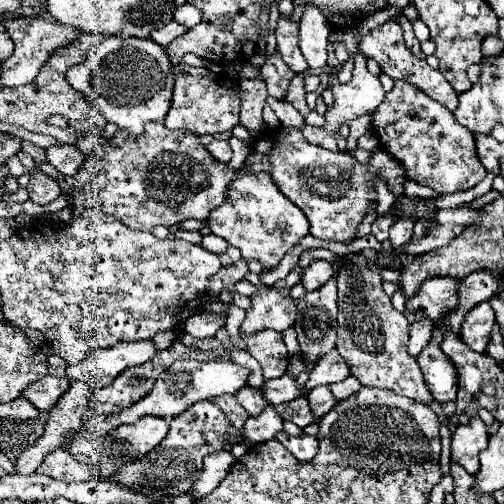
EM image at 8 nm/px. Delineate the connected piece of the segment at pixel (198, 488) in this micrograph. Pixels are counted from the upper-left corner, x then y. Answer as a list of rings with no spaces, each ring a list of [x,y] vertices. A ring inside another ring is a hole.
[[[220,450],[220,452],[208,454],[204,458],[202,474],[194,482],[194,486],[192,486],[192,490],[188,494],[194,496],[194,498],[208,496],[208,492],[212,492],[220,484],[220,480],[224,480],[224,476],[230,472],[230,468],[232,468],[234,462],[236,462],[236,458],[228,450]]]

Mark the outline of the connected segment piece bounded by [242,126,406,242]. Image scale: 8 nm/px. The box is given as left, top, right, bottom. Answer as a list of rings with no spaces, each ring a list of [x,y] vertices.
[[[280,126],[276,130],[264,130],[254,140],[252,152],[242,164],[242,172],[270,174],[272,182],[282,190],[282,194],[306,214],[312,236],[322,240],[348,242],[354,238],[358,226],[362,224],[362,218],[368,212],[368,202],[376,200],[376,194],[372,192],[372,172],[378,172],[386,180],[388,190],[394,196],[396,192],[404,190],[404,168],[382,148],[370,154],[370,166],[362,166],[356,162],[356,158],[344,152],[330,152],[322,146],[310,144],[298,128]]]

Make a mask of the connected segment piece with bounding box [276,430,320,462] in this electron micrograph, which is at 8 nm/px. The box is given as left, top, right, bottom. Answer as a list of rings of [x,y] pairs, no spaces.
[[[278,432],[276,440],[282,442],[300,462],[310,462],[316,454],[318,454],[318,438],[316,436],[308,436],[308,434],[298,434],[298,436],[290,436],[288,432]]]

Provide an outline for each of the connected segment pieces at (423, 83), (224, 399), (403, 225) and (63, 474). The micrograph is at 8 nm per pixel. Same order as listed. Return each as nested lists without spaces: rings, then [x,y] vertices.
[[[388,20],[382,26],[370,30],[366,36],[362,36],[362,40],[360,40],[360,52],[366,58],[376,60],[380,64],[382,72],[388,74],[392,80],[408,80],[410,84],[414,84],[422,92],[426,92],[430,98],[434,98],[436,102],[440,102],[442,106],[446,106],[450,112],[454,112],[458,108],[458,94],[454,92],[454,88],[448,84],[448,80],[442,76],[440,70],[432,70],[426,64],[426,60],[420,60],[420,58],[412,56],[412,52],[404,44],[402,28],[400,28],[400,24],[396,20]]]
[[[236,394],[216,396],[212,402],[224,412],[224,416],[228,418],[228,422],[230,422],[232,428],[236,428],[236,430],[242,430],[244,428],[244,420],[248,418],[248,412],[238,404]]]
[[[396,220],[396,224],[390,228],[390,244],[394,250],[402,248],[410,240],[412,228],[414,228],[414,220]]]
[[[58,448],[52,450],[44,462],[38,468],[40,474],[46,474],[50,478],[62,480],[62,482],[84,482],[84,480],[92,480],[96,474],[92,472],[92,466],[88,464],[80,464],[72,458],[72,454],[68,454],[66,448]]]

